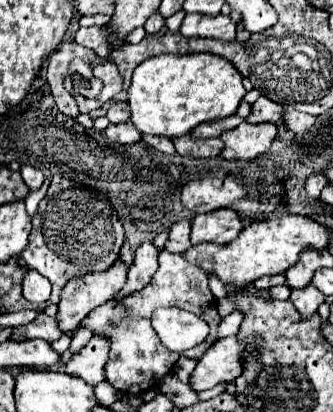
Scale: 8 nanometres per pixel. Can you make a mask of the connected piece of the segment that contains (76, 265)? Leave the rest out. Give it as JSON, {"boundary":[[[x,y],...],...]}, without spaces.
{"boundary":[[[62,175],[52,177],[46,197],[40,201],[38,211],[32,217],[30,241],[20,253],[20,257],[26,259],[26,269],[42,273],[52,283],[50,305],[58,303],[66,281],[86,273],[106,271],[118,259],[124,229],[114,207],[106,203],[110,203],[110,199],[94,187],[86,187]]]}

